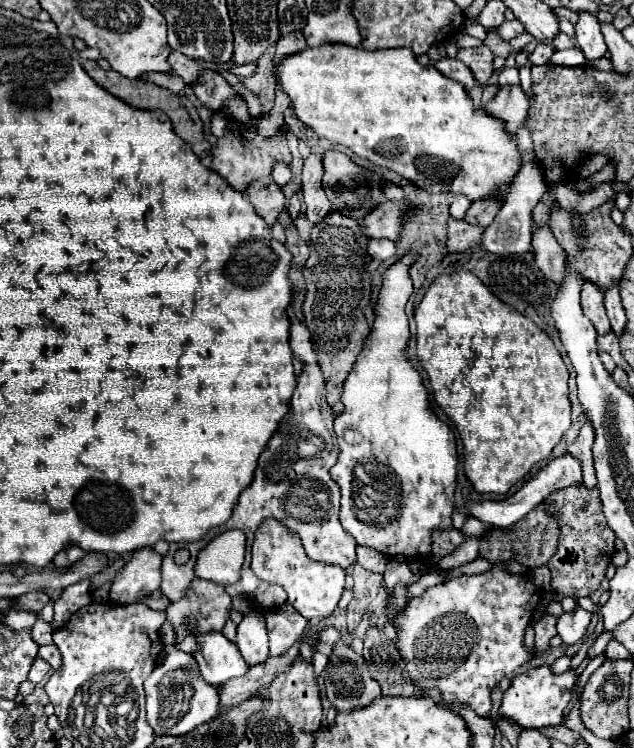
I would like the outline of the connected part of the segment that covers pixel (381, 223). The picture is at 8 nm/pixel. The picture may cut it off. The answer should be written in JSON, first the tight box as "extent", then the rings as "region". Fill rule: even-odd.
{"extent":[362,202,410,240],"region":[[[384,202],[362,218],[362,232],[368,238],[396,240],[402,230],[404,214],[410,214],[406,202]]]}

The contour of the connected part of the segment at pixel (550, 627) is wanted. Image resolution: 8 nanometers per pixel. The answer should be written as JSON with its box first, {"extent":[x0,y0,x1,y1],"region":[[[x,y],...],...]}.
{"extent":[534,616,558,652],"region":[[[542,616],[536,624],[534,624],[534,632],[536,632],[536,650],[542,652],[548,648],[550,640],[558,634],[556,632],[556,616]]]}

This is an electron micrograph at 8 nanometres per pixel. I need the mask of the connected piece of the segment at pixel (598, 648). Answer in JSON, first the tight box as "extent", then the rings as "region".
{"extent":[590,632,612,658],"region":[[[602,632],[602,636],[594,642],[594,646],[592,646],[592,650],[590,650],[590,658],[594,658],[594,656],[598,656],[598,654],[602,654],[604,650],[606,650],[606,646],[608,646],[608,642],[612,640],[612,634],[610,632]]]}

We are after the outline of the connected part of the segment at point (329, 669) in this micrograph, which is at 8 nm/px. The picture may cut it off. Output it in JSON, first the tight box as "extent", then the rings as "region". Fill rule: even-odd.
{"extent":[326,642,382,712],"region":[[[336,642],[332,646],[332,654],[328,658],[328,666],[326,666],[326,694],[328,700],[336,706],[338,712],[350,712],[350,710],[358,710],[368,706],[372,700],[382,696],[382,688],[380,684],[370,676],[366,662],[360,654],[356,654],[352,650],[352,646],[344,644],[344,642]]]}

